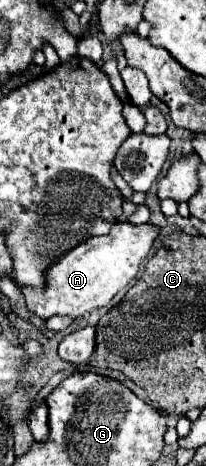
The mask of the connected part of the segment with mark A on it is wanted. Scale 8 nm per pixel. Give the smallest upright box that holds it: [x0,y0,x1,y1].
[23,222,159,320]

